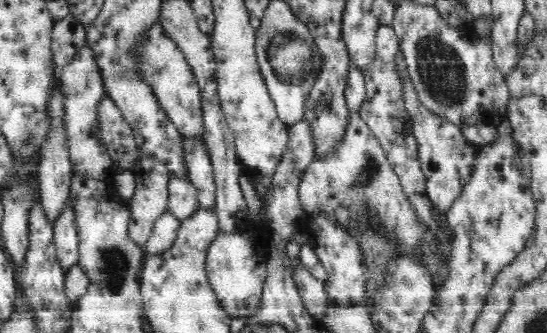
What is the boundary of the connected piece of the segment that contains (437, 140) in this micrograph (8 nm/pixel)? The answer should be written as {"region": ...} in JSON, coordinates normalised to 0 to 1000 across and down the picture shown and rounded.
{"region":[[[728,156],[728,177],[720,186],[728,195],[728,210],[733,210],[733,222],[744,234],[742,252],[739,252],[739,279],[742,279],[742,324],[750,333],[750,351],[753,351],[753,369],[757,369],[757,405],[764,417],[764,441],[768,441],[768,483],[771,483],[771,511],[779,532],[779,559],[782,562],[784,601],[790,607],[793,628],[797,628],[806,649],[815,649],[823,631],[839,607],[841,589],[848,583],[848,571],[856,565],[859,541],[867,535],[870,511],[874,511],[874,462],[878,462],[878,444],[881,438],[859,426],[852,408],[845,399],[845,390],[821,366],[810,366],[803,360],[799,348],[781,336],[770,312],[766,312],[755,258],[746,237],[746,219],[742,219],[742,192],[735,177],[735,159]]]}

